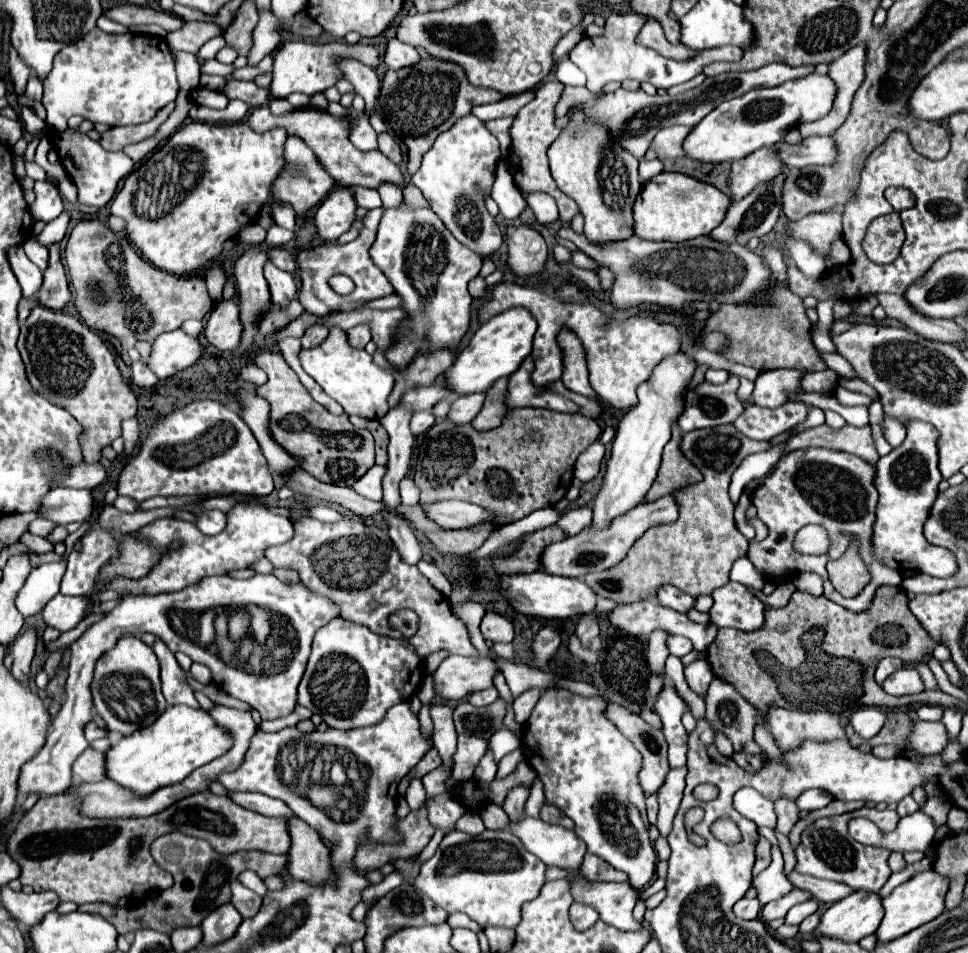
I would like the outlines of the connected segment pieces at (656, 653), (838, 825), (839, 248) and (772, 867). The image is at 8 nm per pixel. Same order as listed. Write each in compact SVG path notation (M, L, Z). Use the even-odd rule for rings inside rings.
M655 630L649 636L649 648L647 648L647 666L651 674L665 676L665 658L667 658L667 638L669 632Z
M905 796L899 804L897 804L897 812L893 810L877 810L877 808L859 808L841 816L831 816L831 818L819 818L813 824L809 824L803 834L801 834L801 844L795 848L795 856L797 856L797 864L795 870L799 870L801 874L809 874L815 878L823 878L823 880L835 880L835 882L843 882L855 890L869 890L869 892L879 892L881 886L885 884L885 880L891 876L891 870L887 866L887 850L881 848L873 848L873 846L863 846L855 840L851 840L849 832L847 832L847 820L855 818L855 816L865 816L869 820L873 820L877 826L881 826L883 830L891 830L899 816L907 816L911 812L919 810L919 804L915 804L915 800L911 796Z
M839 238L837 242L833 242L833 246L831 246L831 256L837 260L837 262L841 262L841 264L845 264L849 258L851 258L851 252L849 252L849 248L847 248L847 244Z
M772 846L771 856L773 856L773 862L769 864L769 868L753 878L753 888L757 888L759 892L761 906L771 900L779 900L787 896L791 890L795 890L795 886L783 874L783 856L779 846Z

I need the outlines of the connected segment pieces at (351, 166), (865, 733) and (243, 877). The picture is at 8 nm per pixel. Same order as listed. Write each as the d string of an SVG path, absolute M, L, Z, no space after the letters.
M259 106L253 108L253 112L247 118L247 124L255 130L255 132L267 132L271 128L285 128L289 134L297 134L301 136L309 148L317 154L317 158L321 160L321 164L325 166L325 170L335 178L335 182L339 186L349 186L349 184L359 184L365 188L377 188L381 182L395 182L399 186L405 186L405 178L403 172L397 164L393 164L391 160L387 160L387 156L383 156L379 150L369 150L369 152L361 152L357 150L351 140L349 140L349 118L339 118L329 114L327 110L321 108L297 108L291 114L283 114L283 116L275 116L267 106Z
M865 706L865 708L859 708L853 716L851 716L851 726L855 728L855 732L863 738L863 740L869 740L873 738L881 726L885 722L885 714L881 710L877 710L875 706Z
M251 870L241 872L237 880L239 880L239 882L241 882L245 888L249 888L249 890L257 892L259 896L265 896L265 892L267 892L267 888L265 888L263 880L259 880L259 876L255 876L255 872L251 872Z

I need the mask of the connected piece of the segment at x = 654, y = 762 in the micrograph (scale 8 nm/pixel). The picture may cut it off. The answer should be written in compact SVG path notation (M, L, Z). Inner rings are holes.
M607 704L605 716L627 736L643 756L643 766L639 770L639 784L647 792L657 792L665 782L667 772L667 742L661 730L647 724L639 714L629 712L619 704Z

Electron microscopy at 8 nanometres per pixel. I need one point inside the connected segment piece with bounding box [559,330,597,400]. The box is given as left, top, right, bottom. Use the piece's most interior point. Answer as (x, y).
(575, 376)

